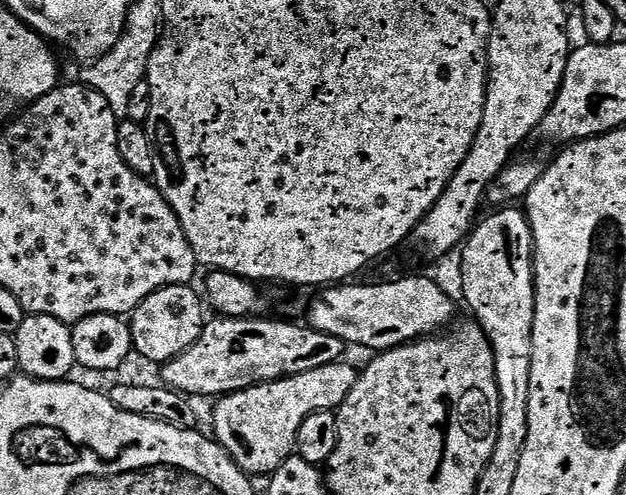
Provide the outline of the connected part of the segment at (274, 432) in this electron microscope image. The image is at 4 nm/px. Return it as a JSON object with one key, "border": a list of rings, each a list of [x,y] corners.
{"border":[[[349,361],[323,365],[323,369],[311,369],[311,373],[299,373],[286,379],[276,379],[274,383],[261,383],[257,387],[248,387],[235,391],[231,395],[220,396],[216,400],[217,408],[213,411],[213,431],[216,442],[237,462],[237,468],[250,477],[256,475],[272,476],[274,471],[294,454],[297,446],[297,434],[303,421],[311,413],[320,411],[336,412],[341,403],[355,389],[358,368],[353,368]]]}

